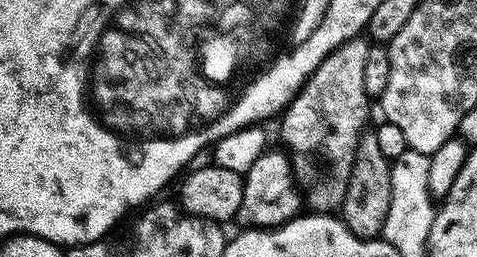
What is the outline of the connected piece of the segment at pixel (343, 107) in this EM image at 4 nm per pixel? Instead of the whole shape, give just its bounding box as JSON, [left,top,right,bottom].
[279,37,369,213]

